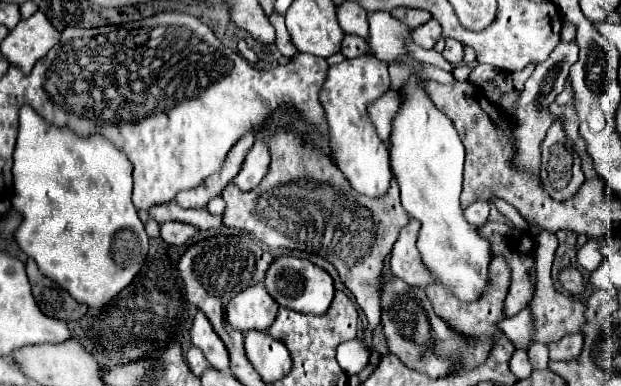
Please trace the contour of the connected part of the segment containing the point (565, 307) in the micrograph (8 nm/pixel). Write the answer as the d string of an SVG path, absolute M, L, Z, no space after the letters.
M541 232L539 234L539 240L533 248L533 254L535 254L535 264L537 264L537 290L535 290L535 296L531 300L531 310L533 310L533 318L535 318L535 336L533 340L535 342L543 342L543 344L549 344L549 342L555 342L555 340L561 340L563 336L567 334L573 334L573 332L583 332L583 326L587 324L587 306L583 300L577 300L565 292L559 292L555 286L553 286L553 278L551 278L551 264L553 264L553 258L555 258L555 250L557 250L557 236L553 232Z

